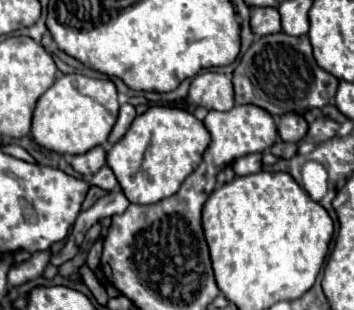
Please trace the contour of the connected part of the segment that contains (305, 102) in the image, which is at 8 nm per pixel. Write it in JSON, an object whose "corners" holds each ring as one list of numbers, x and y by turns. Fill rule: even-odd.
{"corners":[[273,33,259,37,243,55,241,63,233,71,235,85,235,103,245,105,253,103,273,117,283,113,305,113,311,107,325,107,333,103,337,91,337,77,321,69,311,53,311,43,307,35,301,37,281,37,285,33],[285,47,287,47,287,65,285,65]]}

